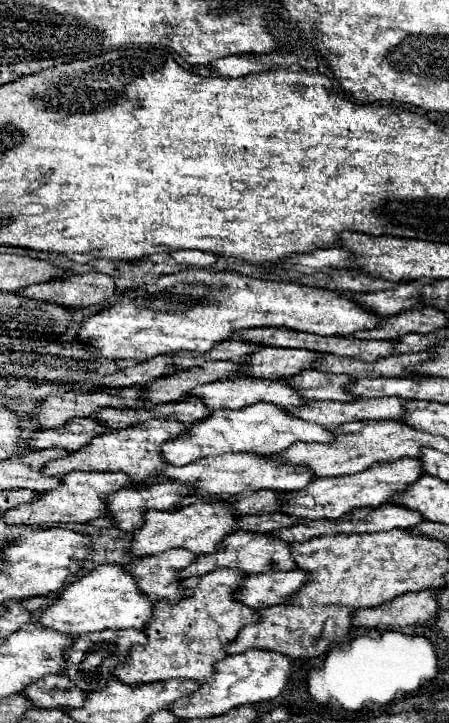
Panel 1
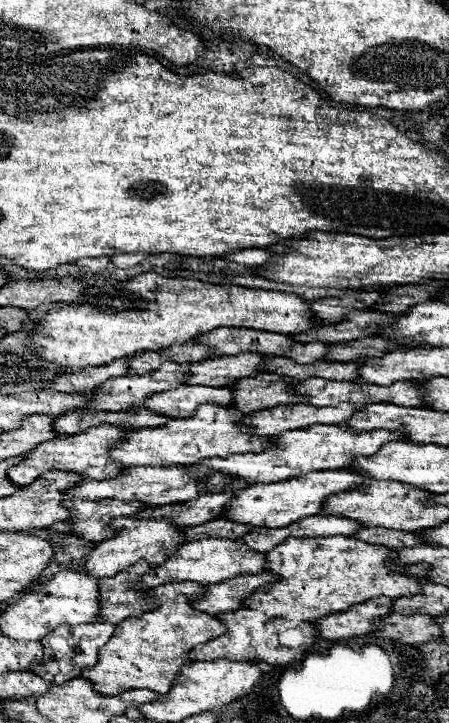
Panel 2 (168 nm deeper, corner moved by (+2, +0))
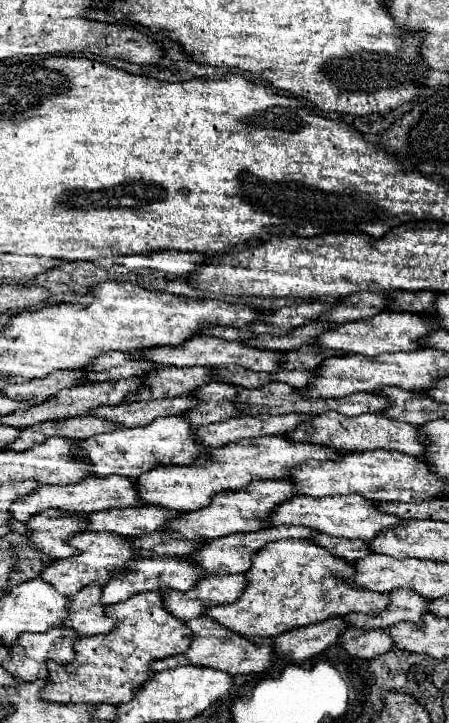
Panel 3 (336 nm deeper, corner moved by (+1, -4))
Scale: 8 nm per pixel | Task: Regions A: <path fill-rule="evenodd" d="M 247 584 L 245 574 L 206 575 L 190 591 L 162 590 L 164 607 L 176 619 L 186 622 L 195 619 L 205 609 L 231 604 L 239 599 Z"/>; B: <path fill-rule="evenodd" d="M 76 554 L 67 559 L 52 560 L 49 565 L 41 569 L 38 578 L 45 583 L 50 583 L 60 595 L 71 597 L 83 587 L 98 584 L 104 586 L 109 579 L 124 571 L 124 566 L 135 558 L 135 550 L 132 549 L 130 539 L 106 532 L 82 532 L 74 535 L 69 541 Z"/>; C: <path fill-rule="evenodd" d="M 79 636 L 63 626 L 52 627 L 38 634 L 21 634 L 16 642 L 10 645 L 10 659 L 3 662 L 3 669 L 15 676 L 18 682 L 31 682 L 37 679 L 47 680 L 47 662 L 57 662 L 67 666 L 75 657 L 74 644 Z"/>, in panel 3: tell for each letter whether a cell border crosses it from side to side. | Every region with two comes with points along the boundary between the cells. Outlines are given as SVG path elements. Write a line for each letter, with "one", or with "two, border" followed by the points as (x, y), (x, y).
A: one
B: one
C: one

